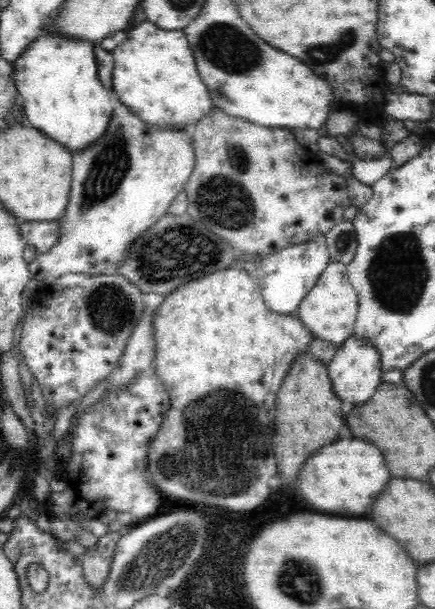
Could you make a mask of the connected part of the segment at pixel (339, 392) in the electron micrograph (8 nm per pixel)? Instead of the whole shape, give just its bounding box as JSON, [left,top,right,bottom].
[327,335,382,409]

